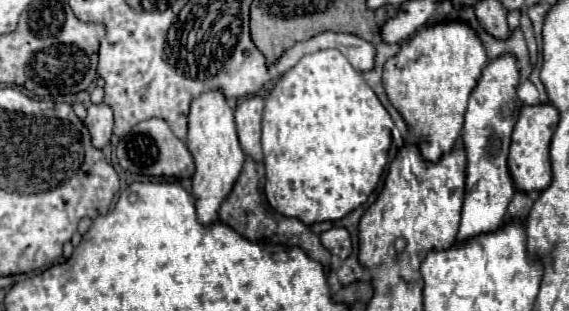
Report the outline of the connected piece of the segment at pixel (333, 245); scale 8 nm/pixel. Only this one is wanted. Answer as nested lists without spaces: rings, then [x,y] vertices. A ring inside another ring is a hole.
[[[332,227],[332,229],[324,231],[320,235],[320,241],[332,255],[338,255],[340,259],[346,259],[350,255],[350,251],[352,251],[350,233],[344,227]]]

